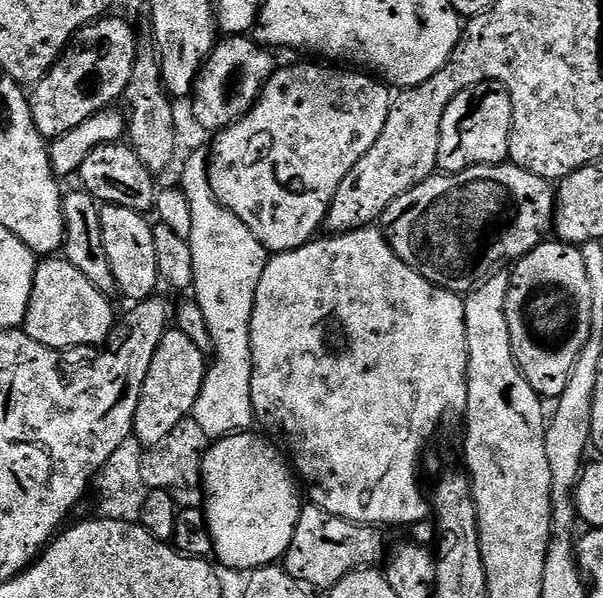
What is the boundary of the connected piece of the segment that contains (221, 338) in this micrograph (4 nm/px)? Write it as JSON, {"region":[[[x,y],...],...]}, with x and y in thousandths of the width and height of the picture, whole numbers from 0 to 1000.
{"region":[[[338,249],[327,251],[307,271],[300,284],[297,314],[310,328],[310,341],[317,341],[317,388],[313,413],[317,436],[323,440],[323,462],[317,492],[330,508],[330,522],[337,522],[337,535],[343,535],[343,555],[350,555],[353,584],[350,587],[350,610],[342,617],[337,649],[320,677],[318,699],[348,736],[371,732],[376,726],[406,722],[421,711],[420,677],[416,676],[416,522],[423,508],[423,488],[430,482],[430,468],[439,453],[449,425],[438,408],[423,401],[416,381],[390,361],[370,341],[360,338],[360,329],[350,321],[347,306],[347,259]]]}

